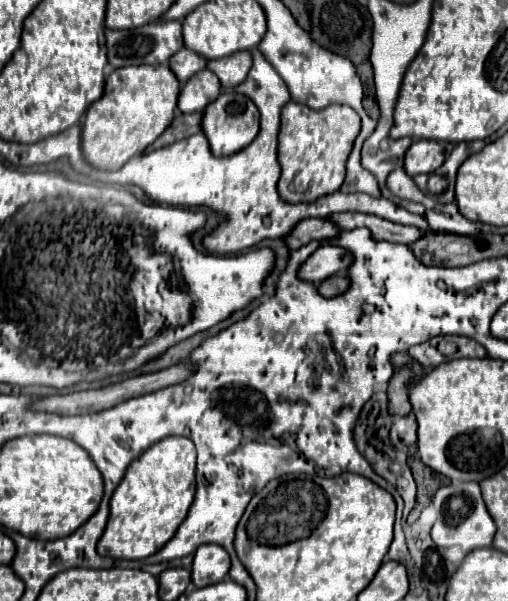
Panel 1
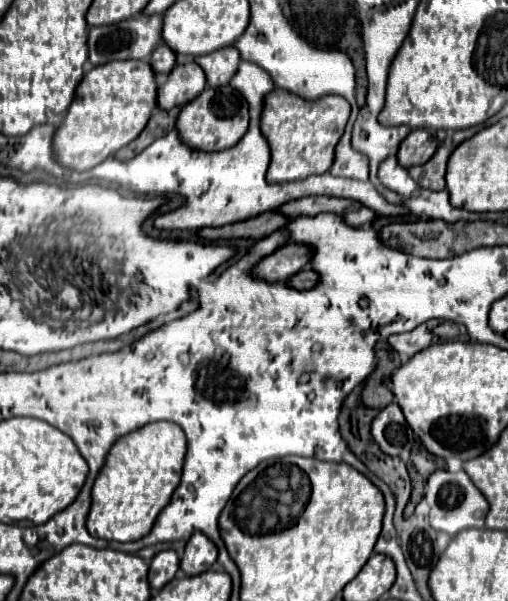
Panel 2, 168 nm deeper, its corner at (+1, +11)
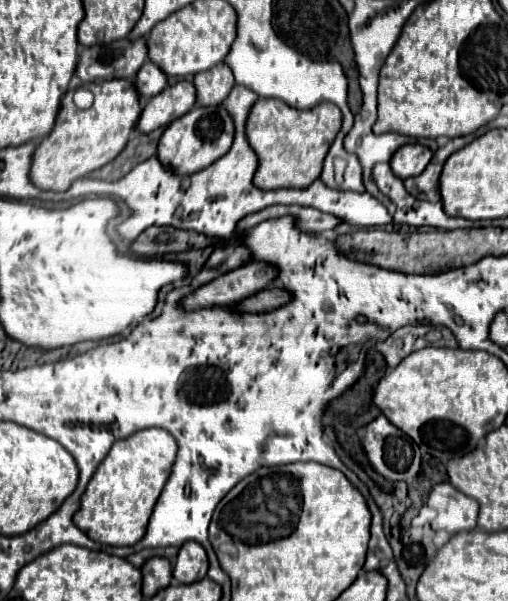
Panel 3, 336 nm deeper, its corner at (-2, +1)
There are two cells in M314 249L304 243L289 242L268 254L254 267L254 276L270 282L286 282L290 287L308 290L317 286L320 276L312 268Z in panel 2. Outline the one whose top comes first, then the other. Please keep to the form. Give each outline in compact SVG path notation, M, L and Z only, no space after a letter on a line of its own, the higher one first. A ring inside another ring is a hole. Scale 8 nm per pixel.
M289 242L268 254L254 267L254 276L270 282L288 282L303 267L312 264L314 249L304 243Z
M308 264L306 267L303 267L302 271L299 271L298 274L293 275L287 284L295 289L308 290L317 286L319 281L320 276L314 272L312 264Z

